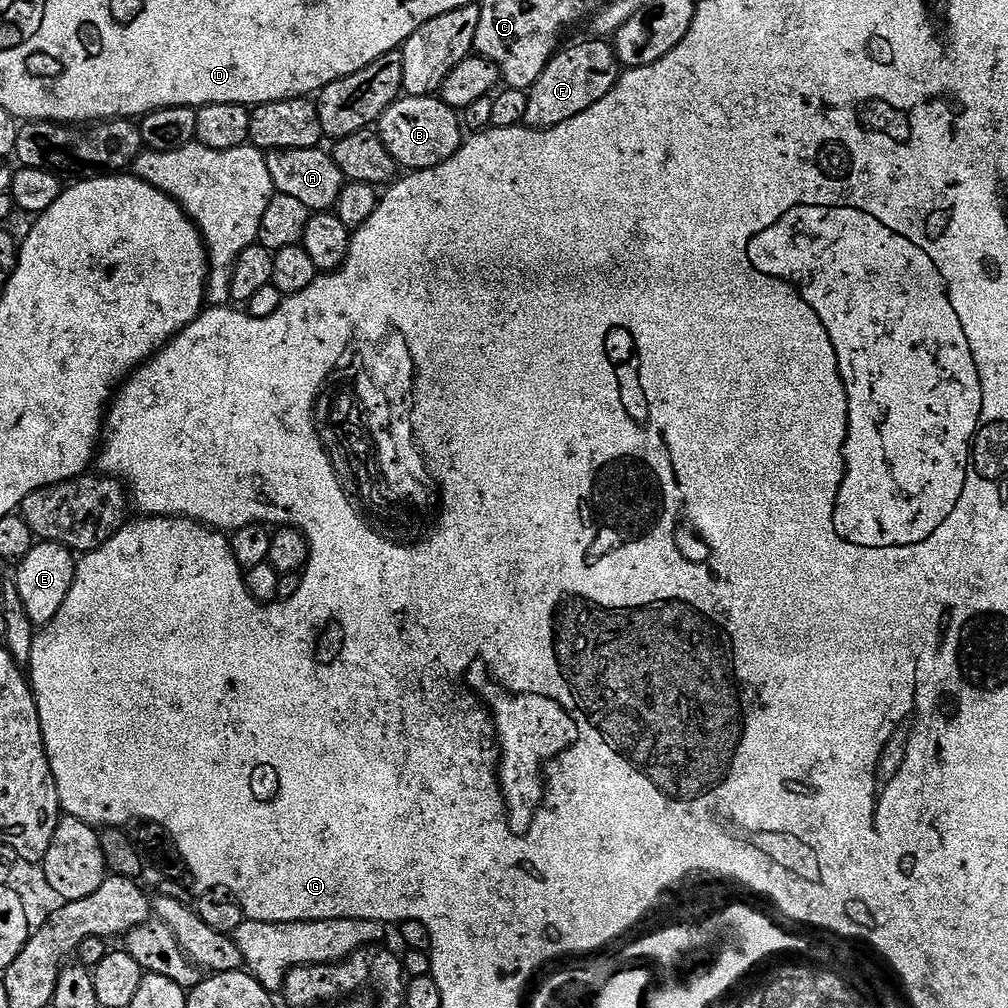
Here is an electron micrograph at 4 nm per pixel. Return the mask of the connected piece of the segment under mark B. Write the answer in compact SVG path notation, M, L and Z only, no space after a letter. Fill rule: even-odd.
M401 95L380 115L378 121L380 140L397 165L404 160L428 160L428 156L440 156L440 148L452 148L452 144L461 144L460 128L462 129L462 120L457 109L448 107L443 100L431 95Z

